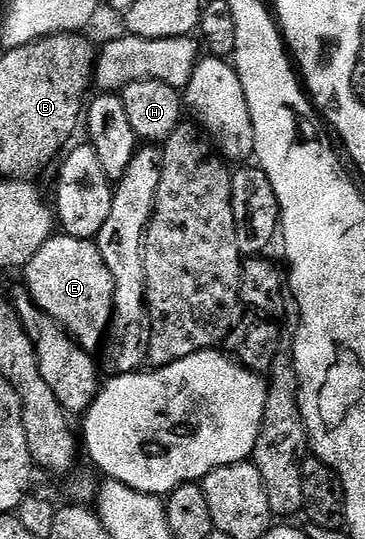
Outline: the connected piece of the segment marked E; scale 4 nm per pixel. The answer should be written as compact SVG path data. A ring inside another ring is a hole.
M55 234L31 258L31 262L23 269L25 275L24 287L27 289L29 297L40 306L43 311L53 320L65 328L65 331L85 349L86 352L96 353L96 348L106 343L107 333L110 331L110 324L113 323L113 295L115 286L111 272L103 258L99 254L96 243L91 240L80 240L71 238L64 234Z

